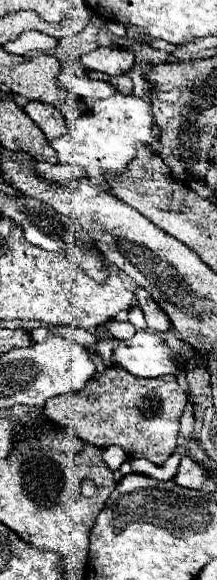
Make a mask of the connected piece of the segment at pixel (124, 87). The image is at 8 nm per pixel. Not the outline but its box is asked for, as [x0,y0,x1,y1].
[87,71,133,95]

